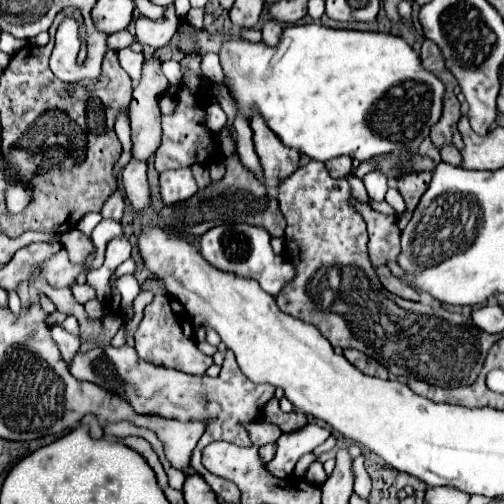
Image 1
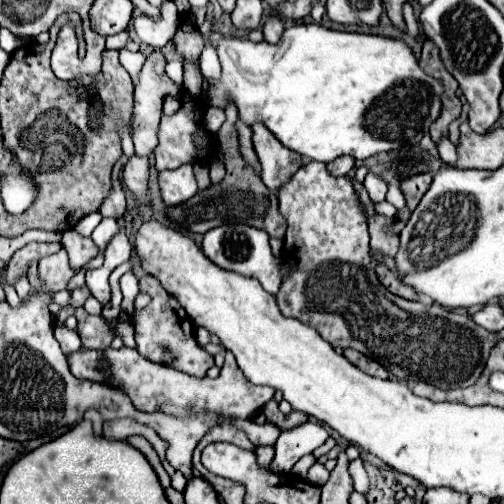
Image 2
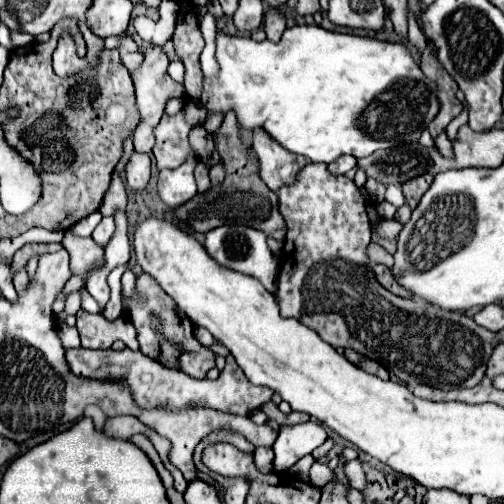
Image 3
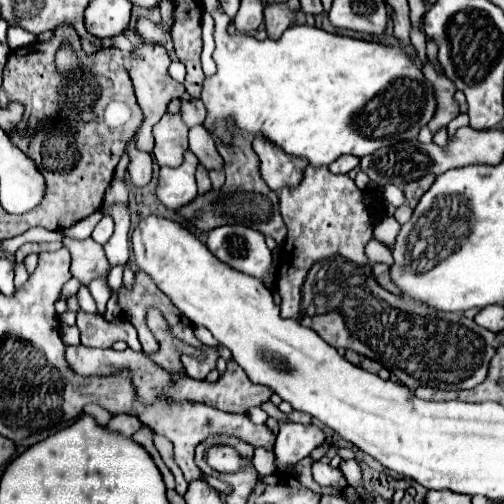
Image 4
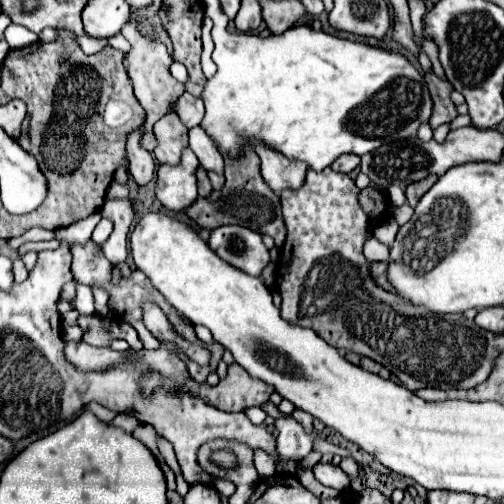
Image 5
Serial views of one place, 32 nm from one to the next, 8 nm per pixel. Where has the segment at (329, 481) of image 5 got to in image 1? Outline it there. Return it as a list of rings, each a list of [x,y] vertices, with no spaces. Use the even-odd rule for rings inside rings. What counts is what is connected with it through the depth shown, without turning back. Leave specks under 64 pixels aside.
[[[316,460],[316,462],[312,462],[310,464],[310,468],[308,468],[308,472],[306,472],[306,480],[310,482],[310,484],[316,484],[316,486],[322,486],[324,482],[326,482],[326,472],[324,472],[324,466],[322,466],[322,462],[320,460]]]

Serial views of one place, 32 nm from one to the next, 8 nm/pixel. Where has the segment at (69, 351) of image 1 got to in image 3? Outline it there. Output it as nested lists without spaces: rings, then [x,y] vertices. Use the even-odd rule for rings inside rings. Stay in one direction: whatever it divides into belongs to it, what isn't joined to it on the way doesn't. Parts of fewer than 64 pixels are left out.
[[[66,324],[58,330],[58,338],[62,340],[62,346],[68,348],[78,348],[80,346],[80,338],[78,338],[78,330],[76,328],[68,328]]]

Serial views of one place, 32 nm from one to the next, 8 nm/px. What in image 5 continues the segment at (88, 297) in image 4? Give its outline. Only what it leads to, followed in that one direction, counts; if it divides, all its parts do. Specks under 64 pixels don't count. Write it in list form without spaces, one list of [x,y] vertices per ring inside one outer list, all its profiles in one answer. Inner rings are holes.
[[[76,284],[76,300],[74,306],[80,314],[88,316],[88,314],[96,314],[94,308],[94,296],[92,296],[92,288],[84,286],[84,284]]]

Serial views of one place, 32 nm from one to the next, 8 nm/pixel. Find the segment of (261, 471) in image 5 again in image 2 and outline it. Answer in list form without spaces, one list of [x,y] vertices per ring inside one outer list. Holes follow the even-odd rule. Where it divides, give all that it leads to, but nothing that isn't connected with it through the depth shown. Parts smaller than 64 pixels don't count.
[[[273,446],[257,447],[256,458],[258,458],[258,464],[260,464],[260,468],[269,470],[270,463],[274,458],[274,447]]]

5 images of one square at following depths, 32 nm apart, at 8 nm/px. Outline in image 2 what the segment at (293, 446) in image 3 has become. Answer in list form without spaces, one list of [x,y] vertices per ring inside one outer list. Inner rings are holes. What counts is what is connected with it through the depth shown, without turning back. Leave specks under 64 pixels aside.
[[[306,422],[296,428],[282,430],[276,444],[274,444],[276,456],[270,464],[270,470],[276,474],[290,472],[290,468],[304,454],[312,454],[312,450],[322,446],[326,442],[326,438],[329,438],[326,428],[322,428],[320,424],[314,424],[314,422]]]

